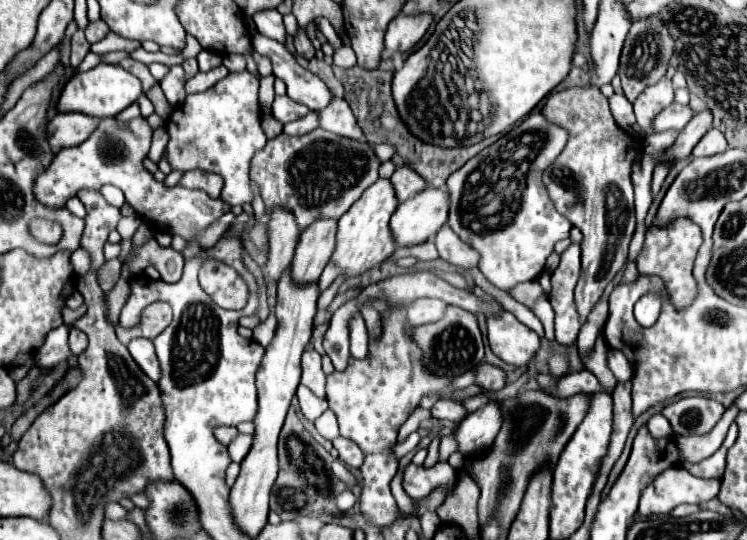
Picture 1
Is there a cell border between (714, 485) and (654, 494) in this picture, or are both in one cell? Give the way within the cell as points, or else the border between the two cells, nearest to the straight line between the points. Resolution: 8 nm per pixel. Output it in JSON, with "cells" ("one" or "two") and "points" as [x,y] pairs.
{"cells":"one","points":[[654,500]]}

